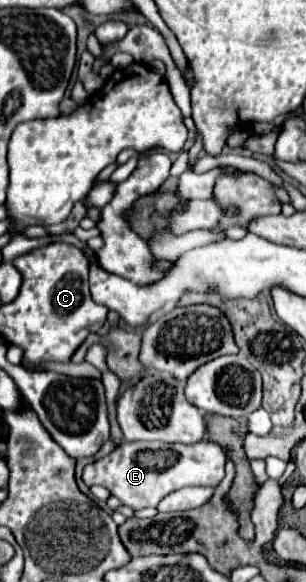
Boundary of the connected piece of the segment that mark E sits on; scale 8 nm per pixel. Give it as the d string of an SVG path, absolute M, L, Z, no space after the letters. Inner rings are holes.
M123 440L111 454L87 464L83 468L83 482L87 486L105 486L121 504L133 510L157 506L163 496L185 486L211 486L223 480L227 456L219 444L201 440L197 444L165 444L165 442L127 442Z

